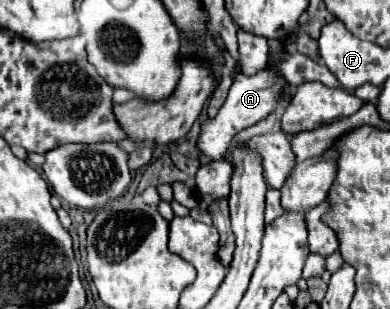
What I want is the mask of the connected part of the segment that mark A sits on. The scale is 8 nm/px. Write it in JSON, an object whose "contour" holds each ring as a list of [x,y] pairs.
{"contour":[[[262,70],[256,76],[236,76],[228,92],[228,98],[218,110],[218,114],[202,122],[200,136],[196,140],[200,154],[208,160],[224,160],[228,154],[228,148],[232,146],[234,136],[240,130],[254,126],[256,122],[260,122],[264,116],[268,116],[276,108],[278,98],[280,98],[280,88],[282,88],[282,78],[274,76],[270,70]]]}

